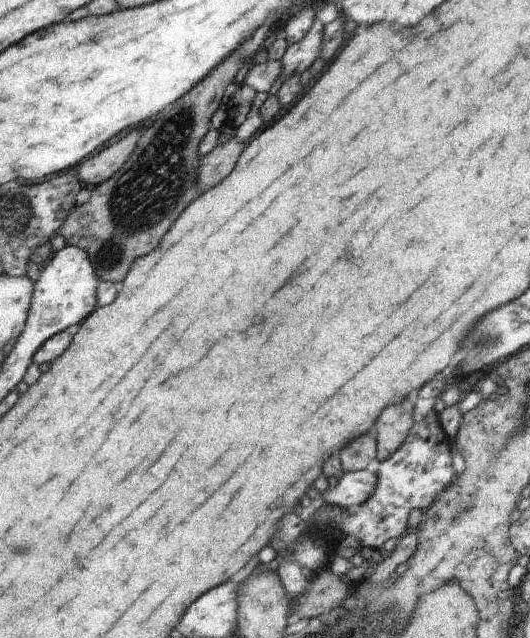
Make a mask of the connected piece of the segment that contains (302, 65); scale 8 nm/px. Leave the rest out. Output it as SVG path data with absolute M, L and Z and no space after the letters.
M313 19L306 35L300 41L289 44L279 59L281 63L281 77L283 81L292 74L300 75L306 67L310 67L316 57L321 55L323 24Z

